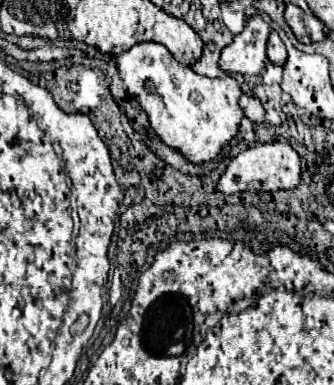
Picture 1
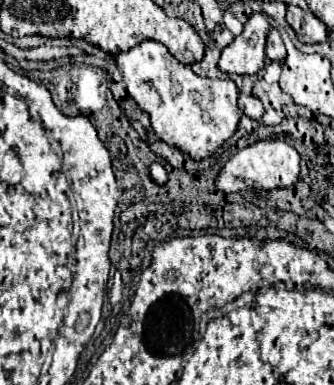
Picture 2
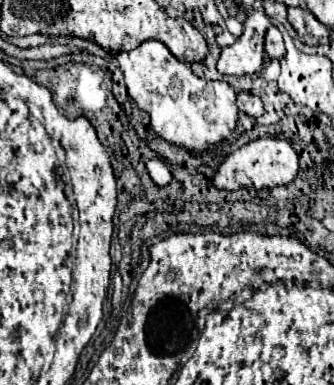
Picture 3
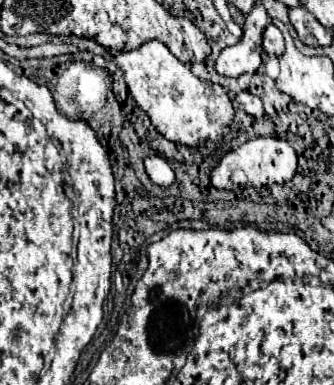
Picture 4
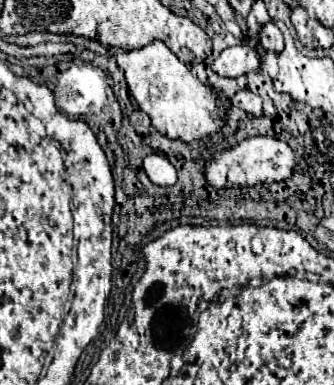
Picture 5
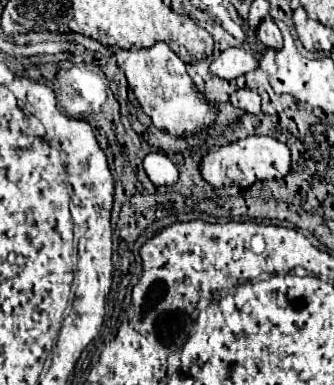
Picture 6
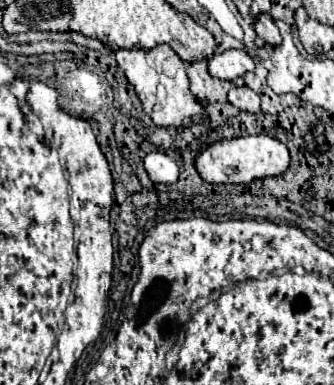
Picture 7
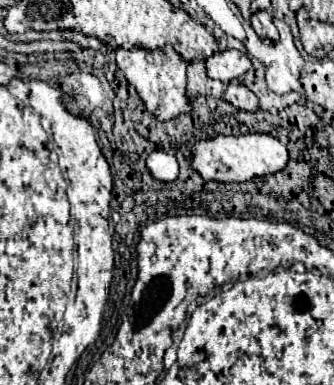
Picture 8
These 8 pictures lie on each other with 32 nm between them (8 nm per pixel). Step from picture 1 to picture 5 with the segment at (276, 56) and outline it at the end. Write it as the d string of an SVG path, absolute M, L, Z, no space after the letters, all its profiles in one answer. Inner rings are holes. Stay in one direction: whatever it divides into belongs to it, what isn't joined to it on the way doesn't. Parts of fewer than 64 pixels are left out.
M272 20L260 28L260 44L264 46L264 50L272 50L272 52L280 52L284 48L282 32Z

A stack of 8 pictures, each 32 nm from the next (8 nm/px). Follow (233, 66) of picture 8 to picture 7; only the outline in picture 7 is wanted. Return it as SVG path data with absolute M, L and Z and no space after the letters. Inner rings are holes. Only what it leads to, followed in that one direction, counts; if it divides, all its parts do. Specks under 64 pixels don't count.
M226 50L208 60L208 72L218 80L234 80L248 70L254 70L254 60L246 50Z

